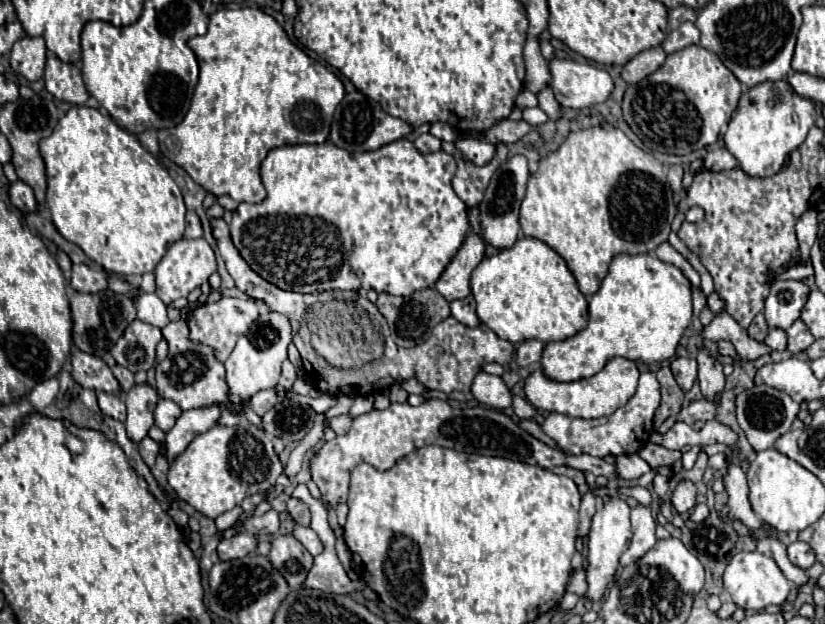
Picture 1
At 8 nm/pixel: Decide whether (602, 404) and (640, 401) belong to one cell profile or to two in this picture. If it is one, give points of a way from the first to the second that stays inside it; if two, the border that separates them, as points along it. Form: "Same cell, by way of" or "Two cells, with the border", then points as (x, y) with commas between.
Two cells, with the border (550, 413), (558, 412), (571, 418), (584, 419), (610, 416), (615, 410), (624, 406), (629, 401), (629, 398), (635, 394), (640, 373)

